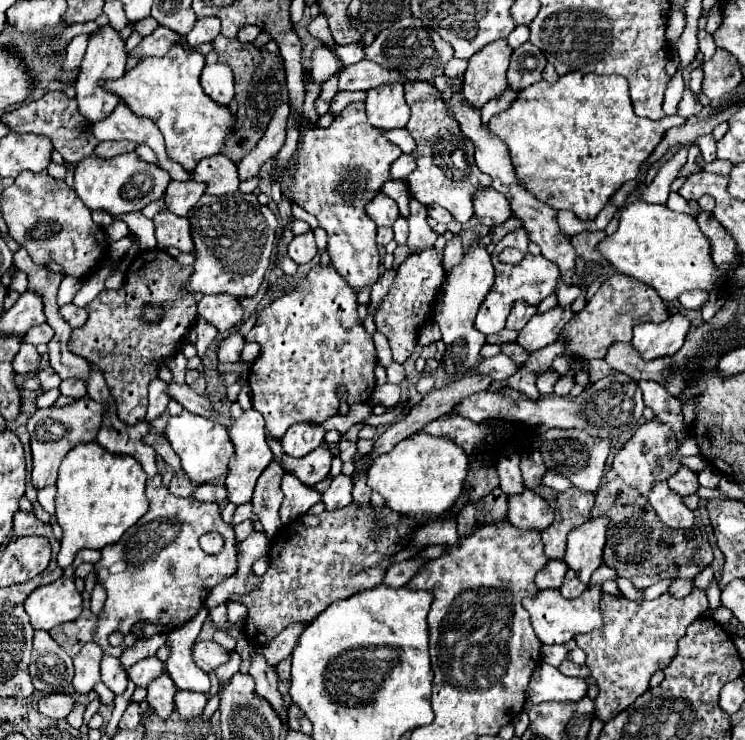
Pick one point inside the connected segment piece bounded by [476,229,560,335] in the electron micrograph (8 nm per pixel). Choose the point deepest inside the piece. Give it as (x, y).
(534, 278)

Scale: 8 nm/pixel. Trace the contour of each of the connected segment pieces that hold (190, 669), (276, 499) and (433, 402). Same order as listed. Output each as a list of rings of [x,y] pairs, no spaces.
[[[200,609],[188,625],[180,625],[180,629],[174,629],[172,633],[166,633],[166,645],[170,647],[170,657],[166,661],[166,671],[174,679],[178,689],[190,689],[190,691],[202,691],[208,693],[210,679],[208,675],[196,667],[192,661],[192,647],[194,641],[208,617],[208,609]]]
[[[272,461],[264,469],[264,473],[260,475],[258,485],[254,489],[254,495],[252,495],[254,513],[262,521],[264,533],[268,537],[274,537],[282,529],[282,521],[280,521],[280,515],[278,515],[278,509],[280,509],[282,497],[284,497],[282,489],[280,489],[284,473],[286,471],[282,469],[282,465]]]
[[[474,373],[474,375],[464,375],[464,377],[456,379],[456,381],[450,381],[446,387],[442,387],[442,389],[438,389],[438,391],[430,391],[428,395],[422,397],[422,401],[420,401],[418,405],[414,405],[414,407],[406,413],[404,419],[392,423],[392,425],[374,441],[374,451],[372,451],[372,455],[368,457],[368,463],[372,463],[372,461],[374,461],[378,455],[382,455],[384,451],[390,451],[390,449],[392,449],[396,443],[400,443],[402,439],[406,439],[406,437],[418,433],[418,431],[422,431],[430,421],[434,421],[434,419],[446,415],[446,413],[448,413],[458,401],[462,401],[464,397],[468,397],[468,395],[472,395],[472,393],[476,393],[476,391],[486,391],[490,383],[492,383],[492,379]]]

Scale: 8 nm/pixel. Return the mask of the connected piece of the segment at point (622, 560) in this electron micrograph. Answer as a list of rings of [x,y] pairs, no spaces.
[[[620,477],[604,481],[596,491],[592,517],[608,515],[608,539],[604,547],[604,563],[618,571],[620,577],[632,581],[636,589],[646,589],[662,579],[694,579],[706,565],[712,563],[712,547],[702,539],[698,527],[672,529],[658,521],[648,499],[636,489],[624,485]]]

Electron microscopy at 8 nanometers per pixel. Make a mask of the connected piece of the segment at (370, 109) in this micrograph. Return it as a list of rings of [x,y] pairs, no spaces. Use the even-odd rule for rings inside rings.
[[[394,83],[382,85],[380,89],[370,89],[366,97],[366,115],[368,123],[382,131],[406,127],[410,109],[404,99],[404,87]]]

